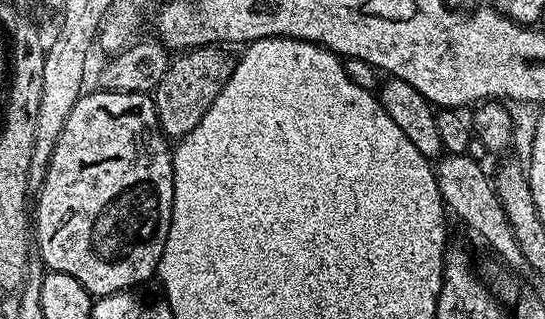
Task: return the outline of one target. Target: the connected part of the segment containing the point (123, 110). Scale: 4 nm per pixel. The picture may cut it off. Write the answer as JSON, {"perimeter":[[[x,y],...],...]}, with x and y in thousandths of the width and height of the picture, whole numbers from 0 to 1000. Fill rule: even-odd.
{"perimeter":[[[174,285],[174,288],[176,288],[176,292],[161,292],[161,288],[156,288],[156,292],[154,292],[154,295],[152,295],[152,298],[149,298],[149,301],[147,301],[147,304],[145,304],[145,307],[143,307],[143,310],[141,310],[141,320],[139,320],[139,323],[136,323],[136,335],[134,335],[134,342],[132,342],[132,345],[130,345],[130,348],[128,348],[128,354],[127,354],[127,361],[125,361],[125,370],[123,370],[123,373],[121,373],[121,386],[119,386],[119,395],[117,395],[117,398],[114,398],[114,411],[112,411],[112,420],[110,420],[110,423],[106,423],[106,442],[105,442],[105,455],[103,455],[103,458],[101,458],[101,461],[99,461],[99,473],[97,473],[97,486],[95,486],[95,495],[94,495],[94,498],[92,498],[92,505],[90,505],[90,524],[88,524],[88,533],[86,533],[86,536],[84,536],[84,549],[83,549],[83,567],[81,567],[81,571],[79,571],[79,574],[77,574],[77,580],[75,580],[75,586],[73,586],[73,592],[72,592],[72,602],[70,602],[70,614],[68,614],[68,618],[66,618],[66,621],[70,621],[70,624],[68,624],[68,630],[66,630],[66,621],[64,621],[64,630],[62,630],[62,768],[64,768],[64,777],[66,777],[66,781],[68,781],[68,774],[70,774],[70,777],[73,777],[73,790],[70,790],[70,806],[72,806],[72,812],[73,812],[73,818],[77,818],[77,821],[79,821],[79,824],[81,824],[81,831],[83,831],[83,834],[86,834],[86,840],[88,840],[88,843],[90,843],[90,846],[94,846],[94,853],[97,853],[97,856],[119,856],[119,859],[121,859],[121,862],[136,862],[136,875],[143,875],[143,887],[150,887],[150,900],[158,900],[158,912],[160,912],[160,915],[161,915],[161,918],[165,918],[165,922],[169,922],[169,928],[171,928],[171,934],[176,934],[176,937],[182,937],[182,934],[185,934],[185,931],[200,931],[200,925],[204,925],[204,922],[206,922],[206,918],[226,918],[226,915],[229,915],[229,912],[242,912],[242,909],[248,909],[248,906],[250,906],[250,903],[251,903],[251,900],[257,900],[257,897],[250,897],[250,893],[257,893],[257,890],[261,890],[261,887],[262,887],[262,881],[272,881],[272,878],[275,878],[275,875],[277,875],[277,878],[281,878],[281,871],[284,871],[284,868],[286,868],[286,840],[288,840],[288,837],[290,837],[290,824],[292,824],[292,821],[294,821],[294,815],[295,815],[295,812],[297,812],[297,774],[305,774],[305,749],[306,749],[306,746],[308,746],[308,727],[310,727],[310,724],[312,724],[312,699],[314,699],[314,696],[316,696],[316,639],[317,639],[317,636],[319,636],[319,561],[317,561],[317,558],[316,558],[316,483],[317,483],[317,470],[316,470],[316,467],[314,467],[314,464],[312,464],[312,442],[310,442],[310,433],[306,433],[306,429],[303,429],[303,426],[301,426],[301,414],[297,414],[297,411],[295,411],[295,404],[294,404],[294,389],[292,389],[292,386],[290,386],[290,361],[288,361],[288,357],[286,357],[286,323],[284,323],[284,313],[281,313],[281,307],[279,307],[279,304],[277,304],[277,301],[273,301],[273,295],[268,295],[268,292],[209,292],[209,288],[204,288],[204,285]]]}

